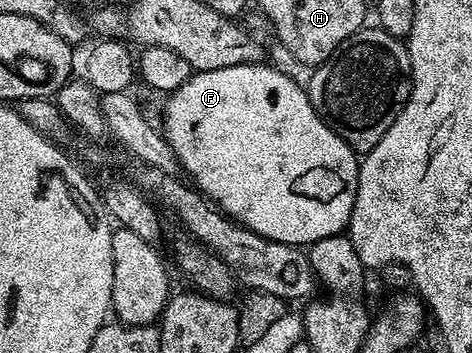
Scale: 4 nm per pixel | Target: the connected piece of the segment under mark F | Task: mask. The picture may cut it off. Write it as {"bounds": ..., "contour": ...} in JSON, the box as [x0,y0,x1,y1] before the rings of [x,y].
{"bounds":[164,62,360,246],"contour":[[[266,62],[241,64],[240,66],[228,66],[224,70],[194,72],[188,82],[184,82],[176,91],[169,93],[167,100],[170,101],[166,104],[164,135],[166,141],[170,143],[174,156],[178,159],[179,169],[183,173],[187,172],[185,175],[192,181],[193,187],[230,219],[269,240],[295,246],[309,246],[315,244],[320,238],[337,236],[347,231],[352,206],[356,202],[360,156],[359,153],[350,149],[348,142],[344,142],[344,138],[340,138],[340,134],[336,134],[322,121],[320,114],[316,114],[306,88],[303,85],[301,88],[288,73],[281,72],[278,68],[269,68],[268,64]]]}

